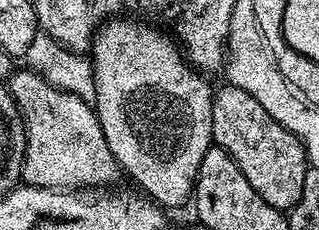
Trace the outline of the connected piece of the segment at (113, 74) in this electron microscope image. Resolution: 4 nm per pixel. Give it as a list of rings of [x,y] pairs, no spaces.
[[[110,19],[93,35],[91,46],[91,60],[93,62],[93,86],[95,95],[93,101],[97,110],[97,118],[103,127],[103,135],[111,155],[115,155],[117,164],[126,174],[133,176],[133,181],[142,194],[148,195],[162,207],[169,205],[181,205],[185,200],[194,196],[197,188],[197,176],[199,175],[199,163],[203,161],[203,155],[213,145],[213,132],[211,131],[211,107],[213,106],[214,86],[209,86],[204,76],[189,64],[184,52],[179,48],[178,42],[168,32],[157,27],[150,27],[137,19]]]

